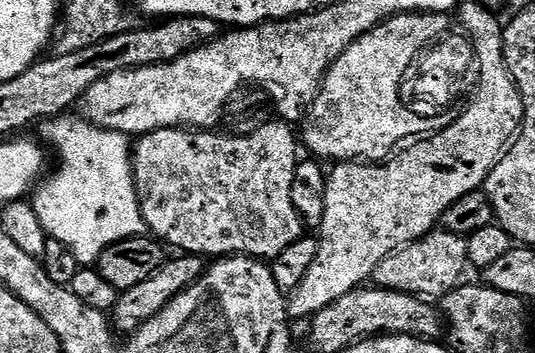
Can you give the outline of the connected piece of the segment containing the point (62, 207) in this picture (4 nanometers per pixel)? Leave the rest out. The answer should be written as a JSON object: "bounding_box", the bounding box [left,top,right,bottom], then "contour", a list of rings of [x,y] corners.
{"bounding_box":[35,115,146,266],"contour":[[[79,115],[53,117],[43,122],[42,129],[43,140],[60,152],[60,170],[35,194],[37,217],[47,236],[69,249],[80,266],[95,266],[106,247],[143,234],[146,229],[136,193],[129,134],[92,125]]]}

